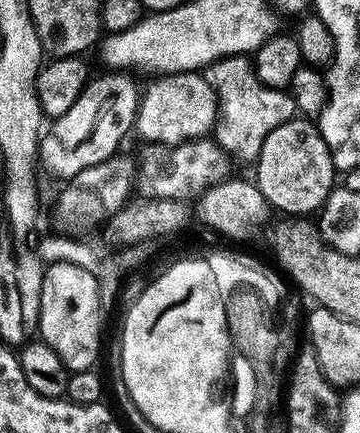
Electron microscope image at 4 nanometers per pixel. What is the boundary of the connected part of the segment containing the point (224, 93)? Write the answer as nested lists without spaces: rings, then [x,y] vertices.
[[[228,55],[217,59],[205,68],[204,74],[208,85],[212,85],[216,93],[220,110],[220,118],[212,132],[213,138],[228,155],[236,159],[257,160],[264,137],[268,137],[276,125],[284,125],[284,121],[295,118],[294,96],[261,83],[254,72],[253,62],[247,56]]]

